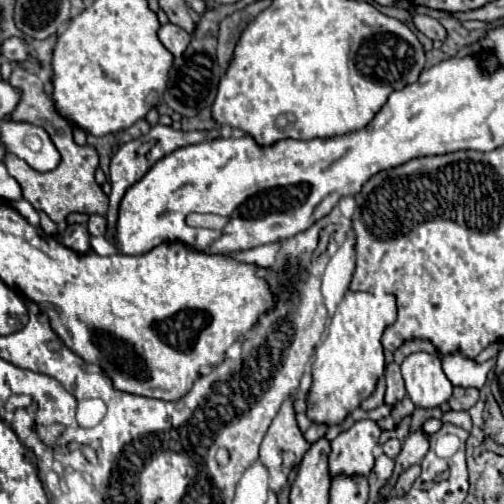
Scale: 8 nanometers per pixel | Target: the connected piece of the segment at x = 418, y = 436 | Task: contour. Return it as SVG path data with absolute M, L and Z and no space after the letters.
M421 428L415 430L415 432L411 432L411 434L407 436L407 440L403 442L403 448L401 448L401 452L399 452L399 456L395 458L395 470L393 470L393 476L391 476L389 484L387 484L385 488L381 488L381 500L385 498L387 488L389 488L391 484L395 484L397 476L399 476L405 468L409 468L411 464L421 462L421 458L427 454L427 448L429 448L429 434L423 432Z

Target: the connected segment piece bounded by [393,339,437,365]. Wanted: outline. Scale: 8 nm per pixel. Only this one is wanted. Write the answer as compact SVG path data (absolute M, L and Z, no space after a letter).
M414 339L411 341L405 342L400 348L398 348L394 353L394 362L398 365L401 365L403 360L411 353L424 351L430 354L437 353L434 345L428 341L423 339Z

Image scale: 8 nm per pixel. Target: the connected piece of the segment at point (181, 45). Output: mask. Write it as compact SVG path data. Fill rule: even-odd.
M171 22L161 24L161 28L159 28L159 40L161 40L161 44L163 44L173 56L183 54L183 50L185 50L187 44L189 44L189 38L191 38L191 36L189 36L183 28L179 28L179 26L171 24Z

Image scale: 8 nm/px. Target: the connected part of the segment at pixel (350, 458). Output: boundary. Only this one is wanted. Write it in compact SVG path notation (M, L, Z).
M359 420L347 432L341 432L331 442L329 470L335 474L363 474L367 476L373 468L373 448L381 436L379 424L375 420Z

